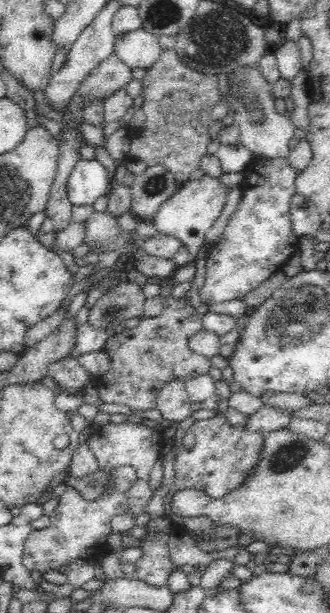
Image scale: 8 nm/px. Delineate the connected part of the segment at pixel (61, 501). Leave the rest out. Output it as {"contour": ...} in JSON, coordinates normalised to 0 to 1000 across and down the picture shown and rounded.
{"contour":[[[391,759],[358,760],[336,767],[348,793],[324,799],[294,816],[264,819],[221,794],[176,809],[173,827],[148,840],[152,858],[130,865],[100,865],[76,884],[70,922],[88,933],[179,931],[191,923],[209,923],[239,912],[267,917],[288,915],[321,897],[330,871],[339,869],[336,845],[358,838],[382,840],[388,832],[385,799],[412,785],[412,767]]]}

